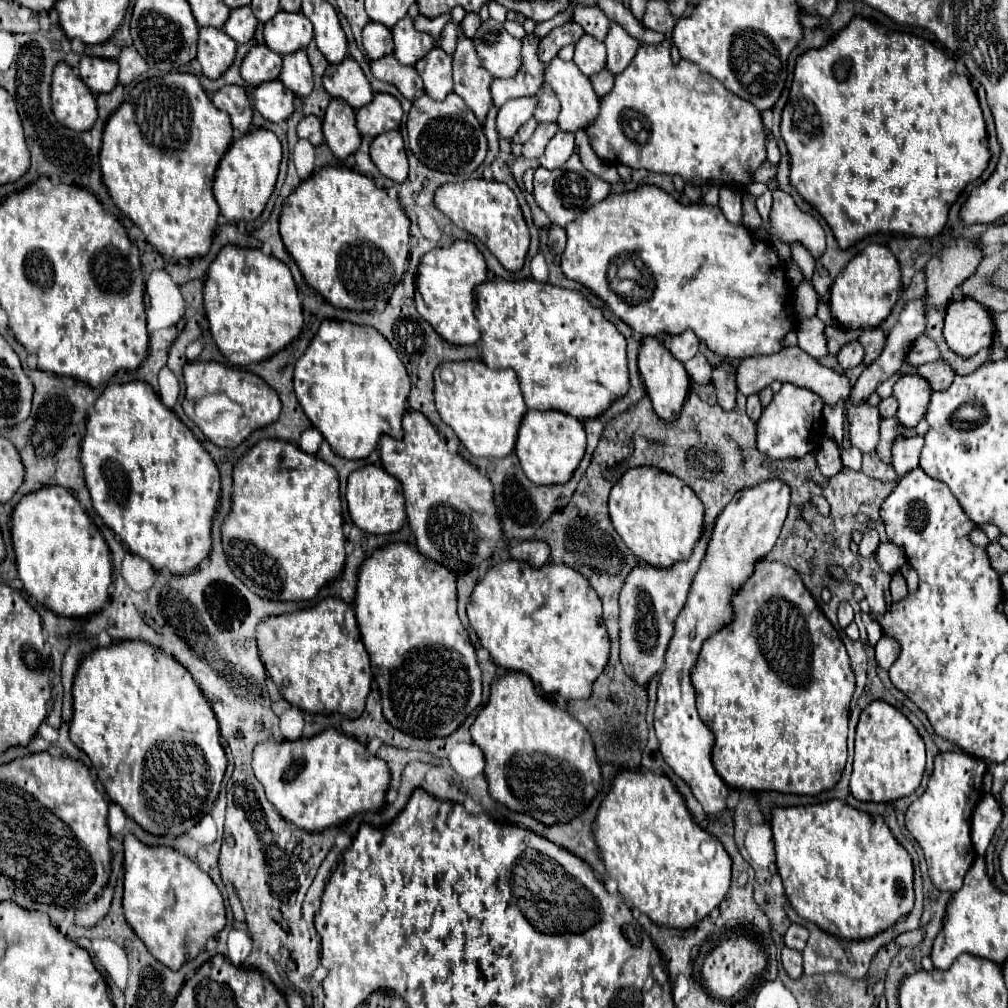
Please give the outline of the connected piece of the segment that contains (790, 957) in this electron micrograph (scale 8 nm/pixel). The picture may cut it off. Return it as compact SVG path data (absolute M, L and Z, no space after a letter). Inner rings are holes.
M783 948L781 950L781 960L783 960L783 968L787 970L787 974L791 978L799 978L803 976L803 956L799 950L793 950L793 948Z

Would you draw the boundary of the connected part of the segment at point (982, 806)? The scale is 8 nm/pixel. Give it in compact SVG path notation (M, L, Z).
M985 794L977 802L977 806L973 808L971 840L973 840L973 846L975 846L979 856L985 854L985 850L987 850L991 838L993 838L995 828L1001 824L1001 818L1003 818L1001 806L999 806L999 802L991 794Z

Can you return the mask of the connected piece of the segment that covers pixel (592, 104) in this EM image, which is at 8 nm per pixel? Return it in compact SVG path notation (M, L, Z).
M553 58L545 68L545 80L561 100L561 120L557 122L559 130L571 134L587 130L587 126L599 116L599 98L589 78L583 76L573 62Z

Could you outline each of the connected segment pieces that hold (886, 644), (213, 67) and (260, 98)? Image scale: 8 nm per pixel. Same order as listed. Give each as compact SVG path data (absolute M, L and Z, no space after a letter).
M881 638L875 646L875 658L877 658L877 664L883 668L883 670L889 670L891 664L897 660L897 654L899 654L899 646L897 642L893 642L891 638Z
M219 28L199 30L199 50L197 60L201 62L203 74L207 78L219 78L233 64L237 44Z
M279 80L257 86L253 90L253 100L261 116L271 122L283 122L295 112L295 94Z

